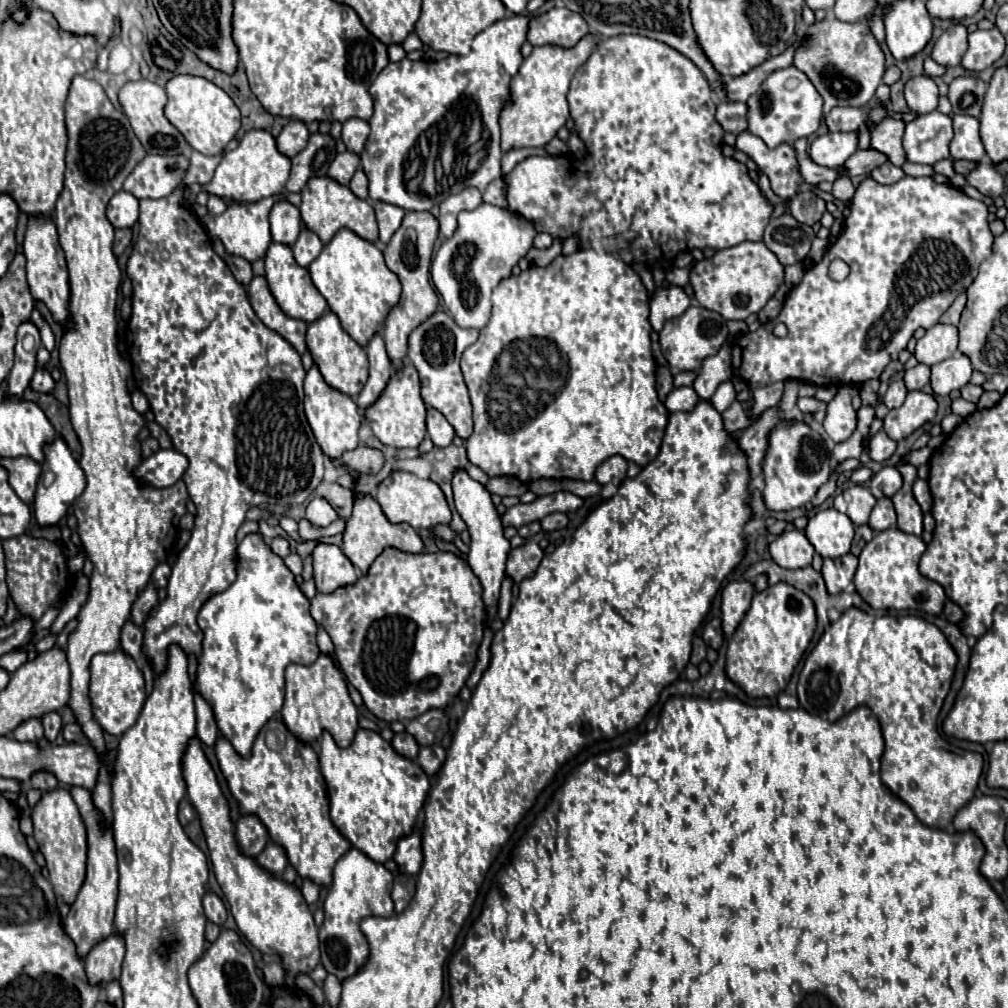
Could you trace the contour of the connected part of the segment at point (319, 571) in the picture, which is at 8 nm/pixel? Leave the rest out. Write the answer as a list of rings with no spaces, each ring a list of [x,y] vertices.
[[[317,543],[313,551],[313,579],[317,581],[319,593],[333,593],[339,587],[357,583],[357,569],[335,545]]]

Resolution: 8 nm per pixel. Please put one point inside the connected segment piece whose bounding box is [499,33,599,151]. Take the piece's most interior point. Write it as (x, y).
(539, 90)

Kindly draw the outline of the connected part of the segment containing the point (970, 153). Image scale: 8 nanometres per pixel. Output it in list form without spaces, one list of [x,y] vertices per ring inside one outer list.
[[[953,115],[955,137],[951,141],[951,157],[979,161],[985,155],[981,137],[979,137],[979,119],[971,115]]]

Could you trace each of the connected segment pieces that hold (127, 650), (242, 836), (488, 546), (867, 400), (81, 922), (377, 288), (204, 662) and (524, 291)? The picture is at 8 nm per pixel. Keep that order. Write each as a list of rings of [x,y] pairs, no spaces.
[[[127,621],[123,627],[121,649],[125,655],[133,657],[135,661],[139,661],[143,657],[143,633],[131,621]]]
[[[245,815],[237,821],[237,829],[235,829],[235,839],[237,839],[237,845],[239,845],[239,851],[247,857],[257,857],[263,847],[267,845],[269,841],[269,835],[267,835],[267,829],[263,827],[263,823],[253,817],[253,815]]]
[[[457,471],[453,477],[453,493],[455,493],[457,513],[467,523],[467,529],[471,533],[471,547],[469,547],[471,551],[467,555],[467,561],[483,585],[483,601],[487,607],[491,607],[491,617],[493,617],[497,611],[495,603],[499,601],[499,587],[505,575],[505,561],[511,547],[509,541],[503,537],[503,525],[499,523],[499,513],[491,503],[491,493],[481,483],[473,481],[467,475],[467,471]]]
[[[871,379],[867,383],[861,385],[861,399],[863,399],[863,405],[871,405],[871,407],[877,407],[879,405],[879,385],[881,381],[879,379]]]
[[[71,787],[71,797],[77,803],[81,817],[87,825],[87,877],[85,883],[71,905],[69,915],[63,921],[65,933],[71,937],[71,941],[77,947],[77,957],[85,961],[87,953],[103,939],[111,937],[113,933],[113,917],[115,917],[115,903],[117,903],[117,855],[115,855],[115,843],[113,843],[113,833],[111,829],[103,831],[99,823],[95,823],[95,807],[91,807],[91,793],[83,787]]]
[[[341,229],[323,247],[321,255],[309,265],[309,275],[317,291],[325,297],[329,309],[339,317],[343,329],[361,347],[367,347],[367,343],[383,331],[389,311],[399,303],[401,283],[397,275],[391,275],[387,269],[381,249],[349,229]]]
[[[259,533],[247,535],[237,547],[237,555],[239,565],[235,583],[223,593],[213,595],[199,611],[197,623],[203,631],[203,645],[193,691],[211,705],[219,733],[239,755],[247,757],[251,755],[251,747],[263,725],[269,723],[283,707],[285,667],[291,663],[311,665],[317,661],[321,651],[317,647],[317,623],[309,615],[309,599],[297,587],[293,573],[283,565],[283,559],[271,553]]]
[[[581,249],[581,251],[575,251],[571,255],[557,255],[547,269],[539,269],[537,265],[531,265],[527,271],[521,271],[519,275],[511,275],[507,279],[503,279],[495,291],[493,291],[493,309],[491,309],[491,319],[489,323],[481,329],[479,333],[479,339],[469,345],[461,357],[461,371],[463,371],[463,377],[465,377],[465,385],[469,389],[469,397],[471,397],[471,403],[473,403],[473,421],[475,421],[475,431],[473,435],[467,439],[467,457],[473,465],[477,465],[479,469],[483,469],[489,477],[499,477],[499,475],[511,475],[511,477],[517,477],[521,479],[523,483],[529,483],[529,481],[537,481],[537,479],[581,479],[581,481],[593,481],[595,477],[595,469],[607,461],[609,457],[613,455],[621,455],[623,459],[627,461],[633,461],[637,467],[645,467],[649,465],[659,449],[661,449],[661,441],[663,441],[663,435],[665,435],[665,427],[667,427],[667,421],[669,421],[669,411],[665,409],[665,405],[659,401],[657,397],[657,389],[655,389],[655,361],[653,361],[653,353],[651,353],[651,325],[647,321],[649,317],[649,295],[647,295],[647,289],[645,285],[641,283],[641,277],[619,257],[619,255],[613,255],[613,253],[605,253],[605,251],[589,251],[589,249]]]

